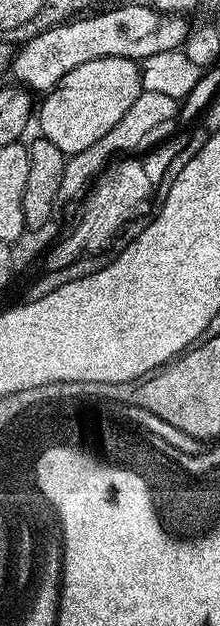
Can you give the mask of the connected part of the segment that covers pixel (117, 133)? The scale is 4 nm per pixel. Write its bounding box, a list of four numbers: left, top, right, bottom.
[56,90,179,208]

